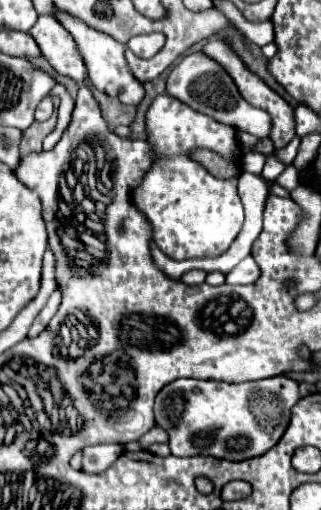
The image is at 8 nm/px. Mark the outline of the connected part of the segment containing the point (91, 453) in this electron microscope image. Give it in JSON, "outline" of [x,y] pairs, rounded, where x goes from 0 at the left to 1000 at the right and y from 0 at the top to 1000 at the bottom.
{"outline":[[[299,871],[299,875],[268,875],[255,882],[255,894],[249,886],[231,890],[218,910],[224,918],[249,922],[249,902],[255,902],[255,922],[299,929],[330,922],[374,890],[380,890],[380,875],[368,871]]]}

